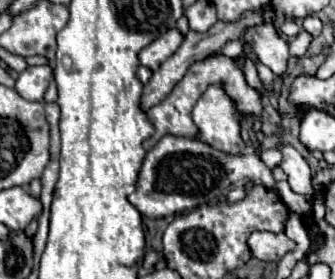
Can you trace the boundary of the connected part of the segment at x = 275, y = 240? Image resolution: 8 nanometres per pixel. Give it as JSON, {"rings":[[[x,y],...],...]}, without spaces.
{"rings":[[[254,232],[248,238],[248,246],[254,258],[266,262],[278,262],[286,252],[294,250],[294,242],[284,232]]]}

